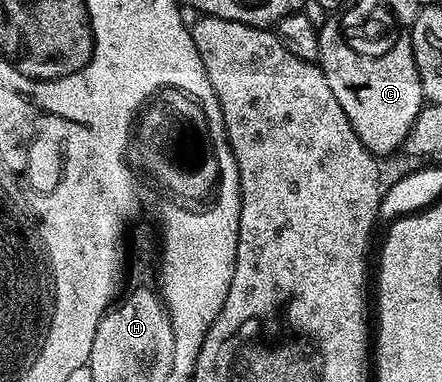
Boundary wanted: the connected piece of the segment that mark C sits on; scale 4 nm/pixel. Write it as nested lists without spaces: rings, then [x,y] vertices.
[[[323,23],[319,27],[318,41],[320,50],[316,63],[322,69],[324,78],[328,78],[328,86],[332,89],[332,94],[336,94],[336,102],[340,102],[340,110],[348,114],[348,122],[352,122],[352,130],[356,132],[362,145],[378,158],[383,158],[382,156],[396,151],[397,148],[401,149],[405,145],[410,127],[424,107],[420,74],[416,70],[416,58],[412,54],[409,35],[402,35],[398,48],[394,48],[394,52],[390,52],[390,56],[385,56],[383,60],[358,60],[354,52],[346,52],[346,48],[342,48],[342,40],[338,40],[338,35],[334,32],[334,24]]]

